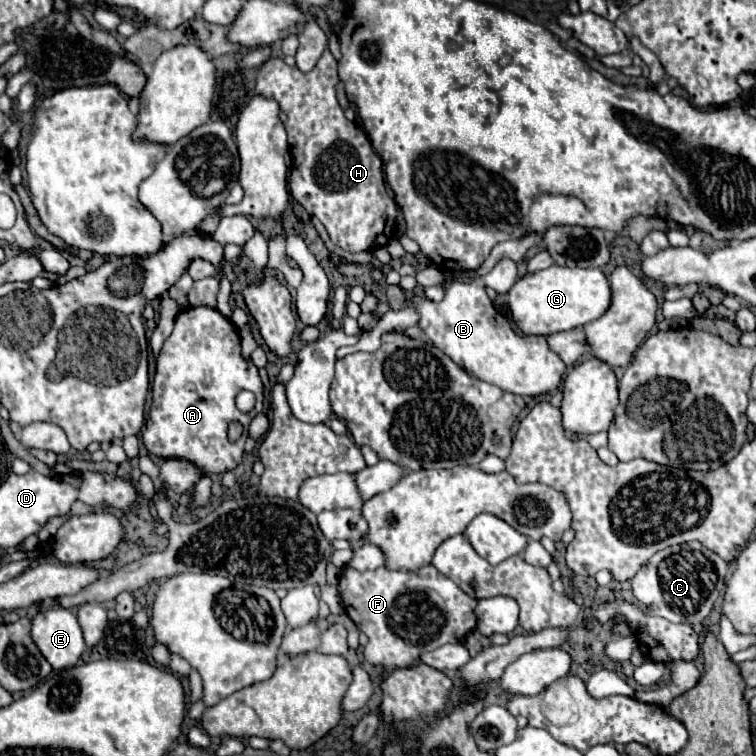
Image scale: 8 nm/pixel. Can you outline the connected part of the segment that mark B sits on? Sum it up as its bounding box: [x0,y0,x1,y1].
[409,276,567,396]

